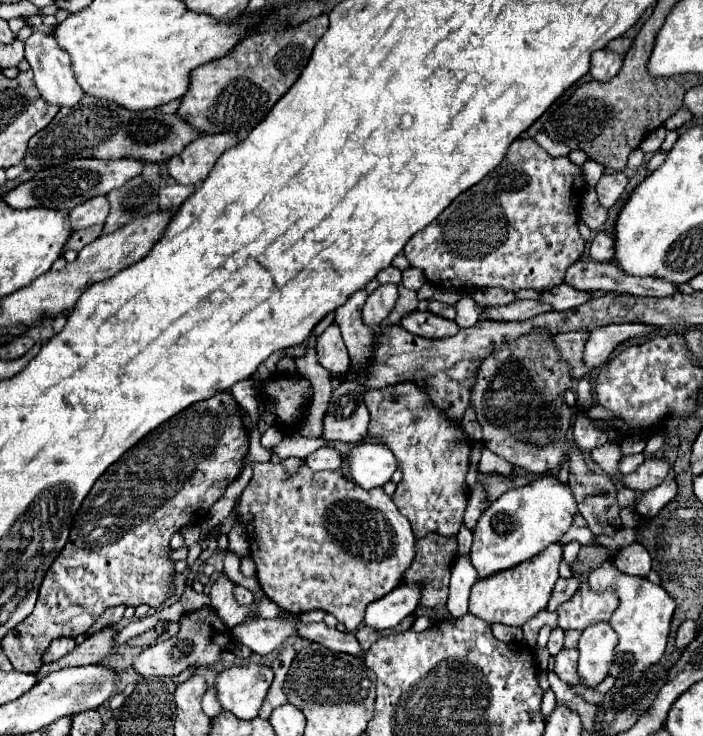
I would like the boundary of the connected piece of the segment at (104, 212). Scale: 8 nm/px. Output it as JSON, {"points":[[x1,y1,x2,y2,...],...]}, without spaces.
{"points":[[94,196,92,200,78,204,70,212,72,230,82,230,82,228,88,228,90,224,102,224,108,216,108,210,110,210,110,202,106,196]]}

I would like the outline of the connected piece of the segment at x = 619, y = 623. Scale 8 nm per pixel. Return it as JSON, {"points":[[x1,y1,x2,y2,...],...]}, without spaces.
{"points":[[602,562,598,568,592,568,588,572,588,582,594,590,612,588,620,596,620,606,614,610,610,618,610,626,618,634,616,660,610,666,610,676,616,676,616,678,626,676,630,672,638,672,656,664,666,650,670,620,676,608,674,600,666,594,666,590,658,584,652,584,646,578,622,574,616,566,612,566,612,562]]}

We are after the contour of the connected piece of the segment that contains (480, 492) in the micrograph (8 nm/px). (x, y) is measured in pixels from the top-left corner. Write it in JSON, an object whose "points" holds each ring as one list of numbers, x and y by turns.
{"points":[[476,482,470,490,470,500,468,500,468,506,466,506,466,512,464,512,464,526,466,528,474,528,480,514,490,506,488,502,488,492,484,488,482,482]]}

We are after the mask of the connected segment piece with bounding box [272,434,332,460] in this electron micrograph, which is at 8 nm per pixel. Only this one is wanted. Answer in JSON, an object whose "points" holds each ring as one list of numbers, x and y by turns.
{"points":[[297,434,292,438,284,438,280,443,272,448,281,460,289,457,298,457,305,459,306,456,315,452,321,446,331,446,332,441,318,438,306,438]]}

